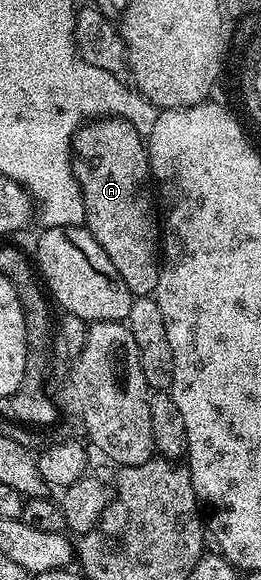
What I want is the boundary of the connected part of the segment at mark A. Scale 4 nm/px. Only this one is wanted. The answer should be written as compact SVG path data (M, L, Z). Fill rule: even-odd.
M101 117L80 126L72 137L72 173L80 184L80 194L84 200L84 225L92 238L100 244L102 251L110 255L114 271L126 283L133 298L155 294L160 261L158 260L158 213L152 210L154 193L144 189L150 185L148 150L146 141L128 121L121 117Z

